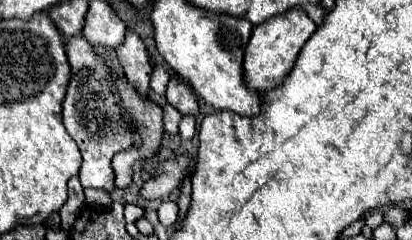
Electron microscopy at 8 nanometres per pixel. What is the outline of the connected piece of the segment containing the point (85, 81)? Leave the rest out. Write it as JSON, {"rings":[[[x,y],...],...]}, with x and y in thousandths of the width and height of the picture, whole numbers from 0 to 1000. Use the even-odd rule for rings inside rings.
{"rings":[[[175,154],[160,179],[165,254],[175,279],[175,329],[165,354],[165,388],[155,413],[155,529],[165,563],[189,596],[189,621],[199,638],[199,696],[194,696],[194,763],[199,779],[228,779],[228,788],[277,788],[277,713],[267,696],[267,671],[277,638],[316,613],[320,554],[311,546],[291,438],[282,404],[267,379],[272,338],[272,288],[257,279],[257,263],[223,213],[223,188],[204,171],[199,154]]]}

